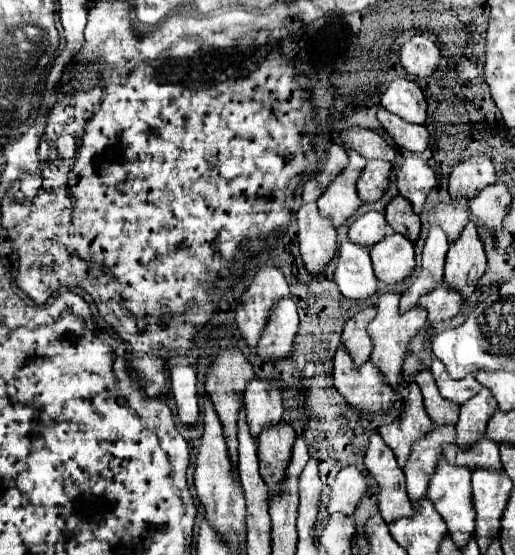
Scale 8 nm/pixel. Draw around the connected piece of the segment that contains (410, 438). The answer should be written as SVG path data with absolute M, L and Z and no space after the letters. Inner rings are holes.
M411 383L409 399L405 403L401 417L397 421L393 421L391 425L383 425L379 429L379 433L381 433L383 441L389 445L389 449L395 453L397 463L403 469L409 459L411 445L429 431L433 431L433 421L429 419L425 407L423 407L423 397L421 397L417 383Z

